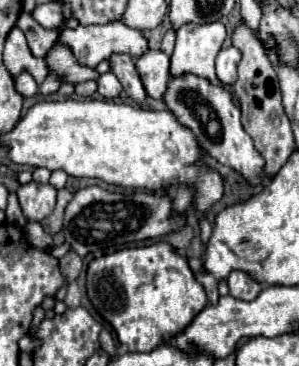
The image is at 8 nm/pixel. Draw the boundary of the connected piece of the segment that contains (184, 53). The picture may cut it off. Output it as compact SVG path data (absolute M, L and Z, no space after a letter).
M220 21L200 23L200 25L196 25L196 23L182 25L176 33L176 45L174 45L174 53L172 53L170 73L172 75L194 73L194 75L202 75L202 77L210 79L216 85L222 85L222 83L218 83L218 77L214 73L214 59L216 59L220 47L222 47L224 39L226 39L226 27Z

